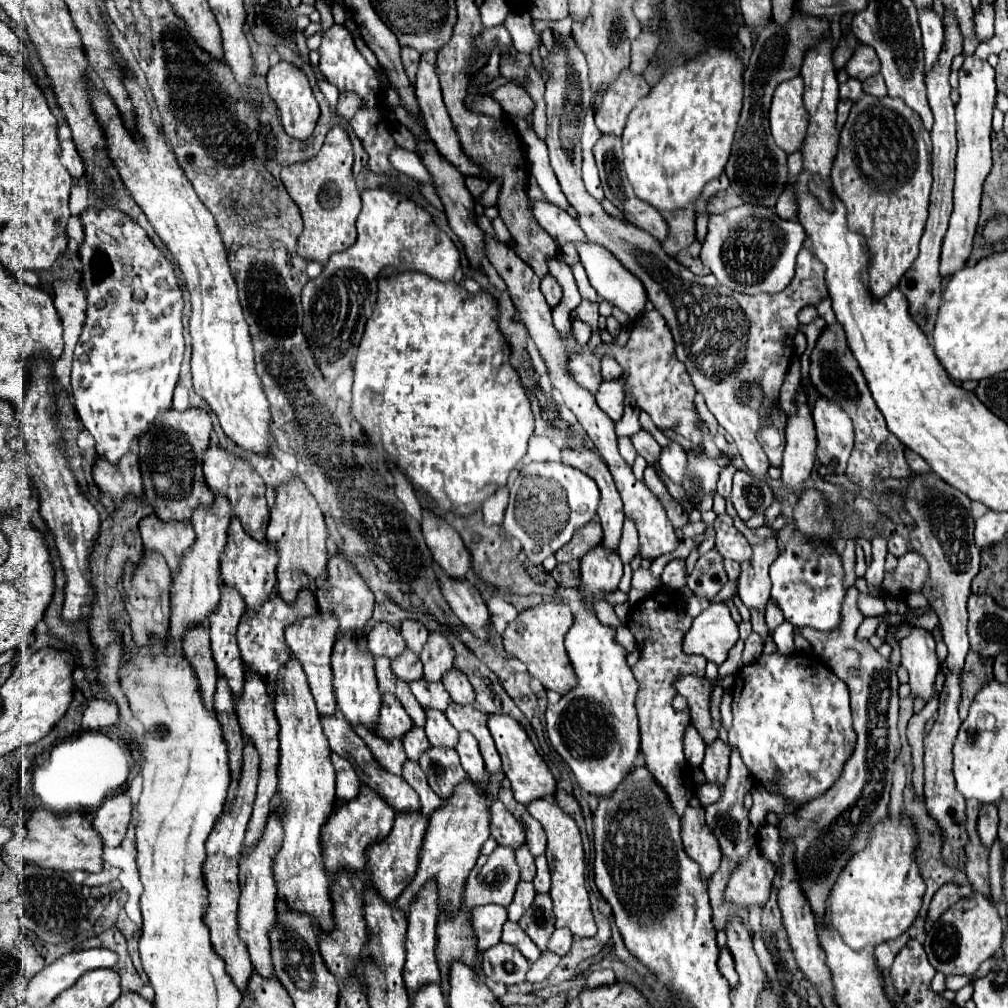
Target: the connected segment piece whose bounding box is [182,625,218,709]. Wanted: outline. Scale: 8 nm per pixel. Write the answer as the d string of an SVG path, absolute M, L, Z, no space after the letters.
M196 625L194 629L188 629L188 633L184 633L182 637L182 651L198 675L206 709L212 709L212 697L216 691L218 671L216 671L216 663L210 651L208 629L204 625Z

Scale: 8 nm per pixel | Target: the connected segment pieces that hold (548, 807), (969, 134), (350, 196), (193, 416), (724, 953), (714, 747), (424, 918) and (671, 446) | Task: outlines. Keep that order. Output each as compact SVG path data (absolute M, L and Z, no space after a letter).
M536 799L528 805L528 811L534 819L538 819L546 831L548 847L546 857L552 873L552 887L550 897L554 901L554 915L556 915L556 929L566 927L574 937L594 937L596 935L596 923L590 909L588 891L584 885L584 849L580 841L580 831L576 827L576 821L566 815L554 801L548 799Z
M974 55L964 57L960 75L960 101L956 103L956 129L958 129L958 155L956 155L956 181L954 181L954 211L950 227L942 243L940 277L950 277L962 269L972 251L972 239L980 215L980 195L986 175L990 173L990 131L992 131L992 109L996 97L994 69L988 61Z
M336 125L328 131L322 149L312 159L282 169L284 187L302 211L304 231L298 239L298 253L308 261L326 265L332 253L344 251L356 241L356 217L362 209L362 203L352 173L352 161L354 155L348 133Z
M190 407L186 411L162 411L150 425L148 433L140 437L138 457L144 479L144 495L160 519L186 521L198 505L212 505L214 495L202 473L202 459L210 445L210 433L210 415L202 407Z
M724 947L720 949L720 957L718 957L718 969L720 973L728 979L730 987L736 987L738 985L738 973L734 969L734 961L732 961L732 953Z
M722 739L712 741L706 747L706 755L702 761L702 771L708 781L718 781L724 785L728 777L728 759L730 759L730 745L724 743Z
M428 881L424 889L416 895L408 911L408 933L406 933L406 965L404 965L404 983L408 995L414 997L414 991L426 983L440 983L438 959L436 959L436 921L438 921L438 897L436 881Z
M670 441L668 445L662 447L662 451L660 451L660 467L678 485L682 483L686 463L688 463L686 453L682 451L682 447L676 441Z

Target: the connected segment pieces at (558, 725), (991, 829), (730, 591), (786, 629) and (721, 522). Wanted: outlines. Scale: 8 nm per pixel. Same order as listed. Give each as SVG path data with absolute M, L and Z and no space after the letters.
M584 605L576 613L574 625L568 629L566 639L566 653L574 665L578 685L570 693L562 695L562 699L556 705L548 705L546 709L546 729L552 747L562 755L562 759L570 765L570 769L576 775L578 785L594 795L610 795L620 781L630 773L630 769L636 765L638 749L640 749L640 733L638 733L638 715L636 715L636 689L638 683L626 663L626 649L616 641L616 629L608 627L598 621L592 607Z
M982 805L978 815L978 833L984 845L992 847L996 835L998 835L998 809L996 805Z
M726 583L726 585L720 589L720 593L718 593L712 601L718 601L718 603L728 601L728 599L732 599L732 597L736 595L736 589L738 589L738 583Z
M784 621L782 625L778 625L778 627L772 631L772 637L774 637L780 653L792 653L792 651L794 651L794 641L792 641L792 637L794 637L794 627L792 627L792 623Z
M728 513L716 517L714 531L716 531L716 549L722 553L722 557L732 561L748 561L752 557L750 543L734 527L734 521Z

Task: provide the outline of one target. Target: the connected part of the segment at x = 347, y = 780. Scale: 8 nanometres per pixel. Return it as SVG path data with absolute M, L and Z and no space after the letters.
M332 753L332 763L336 769L336 799L354 799L360 791L360 777L348 759Z

